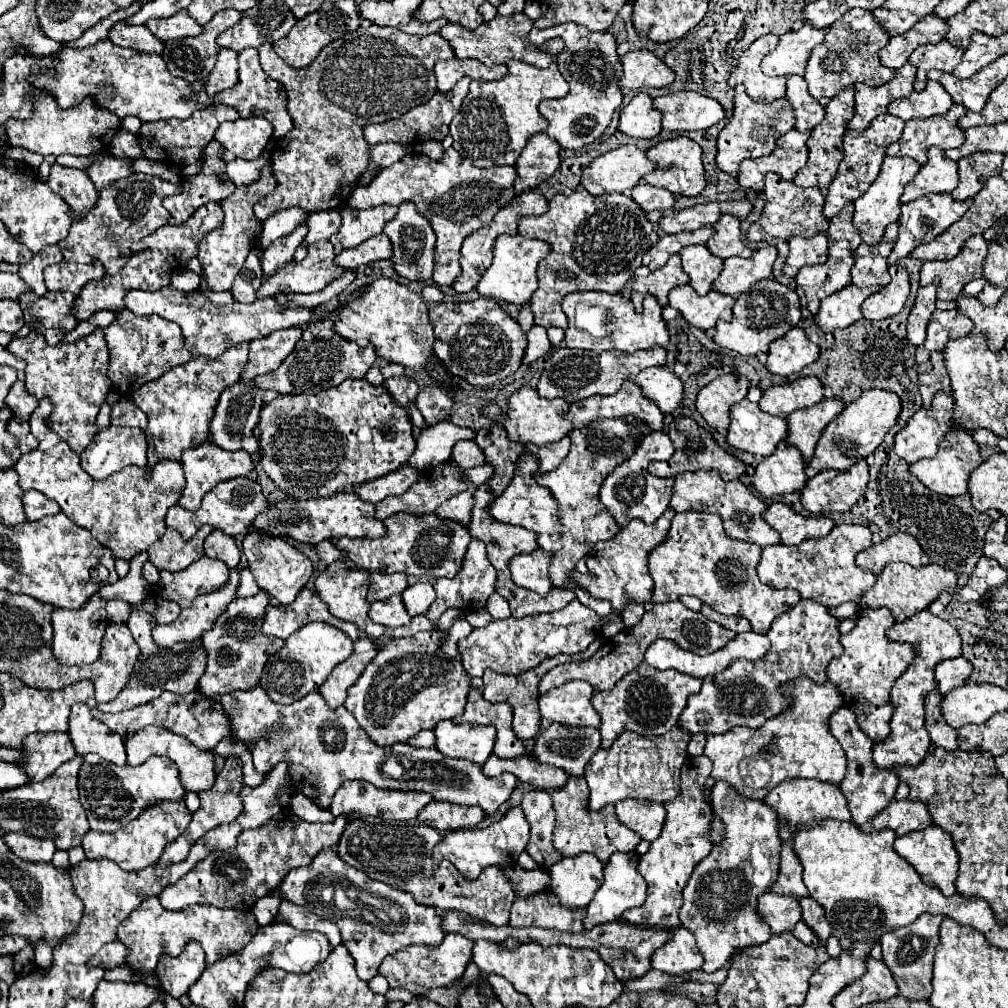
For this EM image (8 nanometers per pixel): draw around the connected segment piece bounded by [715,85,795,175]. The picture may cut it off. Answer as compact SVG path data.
M743 85L735 87L735 109L731 121L723 127L723 131L717 137L717 167L725 173L737 173L739 163L743 159L755 159L755 157L765 157L769 155L777 139L785 135L789 129L795 127L795 111L791 109L791 103L787 97L779 97L775 101L751 101L747 97Z

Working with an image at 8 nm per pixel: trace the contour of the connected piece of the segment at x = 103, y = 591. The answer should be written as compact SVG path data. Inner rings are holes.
M145 551L137 553L129 561L131 563L129 573L123 579L119 579L117 583L113 583L113 585L103 585L97 595L103 597L103 601L121 599L121 601L127 601L129 605L141 605L143 599L149 593L149 583L141 575L141 567L143 567L145 561L147 561L147 553Z

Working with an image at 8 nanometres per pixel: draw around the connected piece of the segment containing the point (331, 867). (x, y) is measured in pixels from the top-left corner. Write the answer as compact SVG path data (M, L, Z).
M333 849L321 851L307 867L291 869L271 893L279 893L283 899L303 905L311 913L335 923L363 981L371 981L377 975L387 955L415 943L439 945L445 937L441 915L433 907L419 905L409 893L369 879L363 871L347 865Z

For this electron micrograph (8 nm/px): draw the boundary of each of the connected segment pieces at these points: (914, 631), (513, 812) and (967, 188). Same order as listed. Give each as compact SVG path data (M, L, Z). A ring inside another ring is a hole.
M929 609L915 613L903 623L895 623L889 631L887 637L893 641L905 641L911 643L915 649L915 661L909 665L909 669L895 681L891 689L891 703L893 703L893 717L891 717L891 733L883 741L873 743L873 759L875 765L881 769L893 769L897 765L917 765L931 741L925 729L925 717L923 717L923 701L929 691L933 691L935 685L935 665L943 659L953 659L961 655L961 637L959 631L933 615Z
M511 807L497 823L485 829L471 829L471 831L451 831L445 833L443 841L435 847L435 865L441 859L449 859L465 879L477 879L479 873L489 865L515 865L521 851L525 851L529 841L529 825L523 817L521 807Z
M973 153L971 157L963 157L959 161L959 185L951 193L953 199L955 201L965 201L967 197L975 197L983 189L983 185L987 183L989 177L1001 173L1001 163L1003 163L1003 155L1001 153Z

